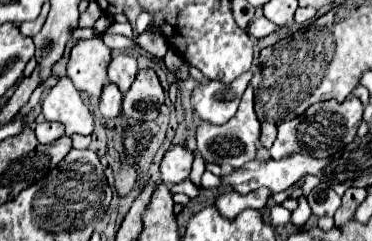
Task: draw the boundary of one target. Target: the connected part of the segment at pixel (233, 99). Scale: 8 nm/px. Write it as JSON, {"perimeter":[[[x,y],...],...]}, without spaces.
{"perimeter":[[[247,75],[237,77],[229,85],[221,81],[207,81],[203,87],[199,85],[193,91],[191,107],[203,121],[213,125],[223,125],[237,113],[247,83],[249,83]]]}

